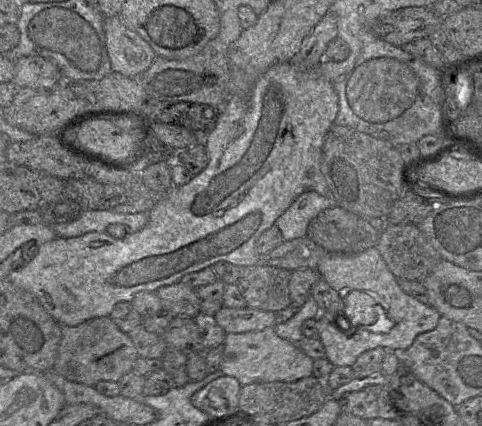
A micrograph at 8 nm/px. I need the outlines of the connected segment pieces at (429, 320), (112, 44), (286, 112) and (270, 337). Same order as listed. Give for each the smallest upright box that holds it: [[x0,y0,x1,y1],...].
[[316,247,441,367],[104,15,157,77],[7,62,339,326],[220,328,314,386]]

